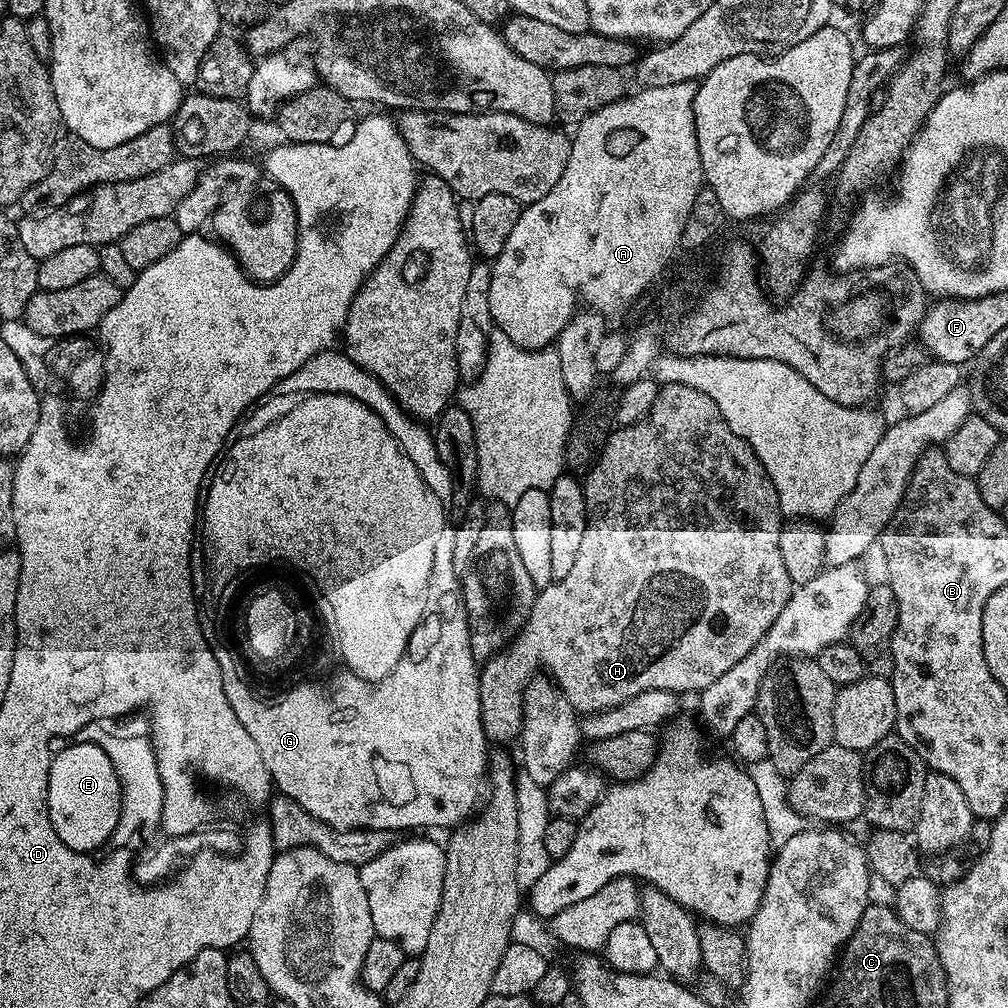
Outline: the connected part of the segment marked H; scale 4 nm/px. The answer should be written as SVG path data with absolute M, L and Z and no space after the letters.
M666 384L659 389L653 408L644 420L637 424L617 427L604 443L596 463L588 469L582 480L588 521L582 534L582 543L574 566L566 578L547 584L536 593L536 601L530 610L530 618L524 623L524 629L516 635L507 649L497 652L489 660L483 661L480 668L480 705L482 706L482 726L484 735L493 745L504 744L507 740L515 741L520 734L522 709L524 707L524 690L537 675L540 664L547 675L560 687L562 694L572 703L580 714L604 712L608 708L617 708L630 698L634 698L650 689L666 690L684 694L687 688L703 690L710 682L722 678L734 662L742 662L754 646L774 626L774 618L782 614L782 606L792 596L793 583L782 562L779 549L779 532L782 525L780 495L770 482L762 462L754 450L722 418L718 406L710 402L702 390L694 390L681 384Z

